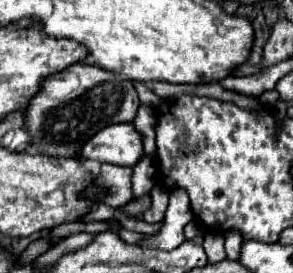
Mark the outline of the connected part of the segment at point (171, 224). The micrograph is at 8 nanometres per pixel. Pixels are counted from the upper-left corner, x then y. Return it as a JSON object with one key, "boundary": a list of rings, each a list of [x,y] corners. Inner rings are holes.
{"boundary":[[[180,190],[170,192],[172,202],[168,204],[162,230],[156,236],[148,236],[140,246],[142,248],[160,248],[160,250],[174,250],[184,242],[184,226],[194,218],[188,206],[188,196]]]}

